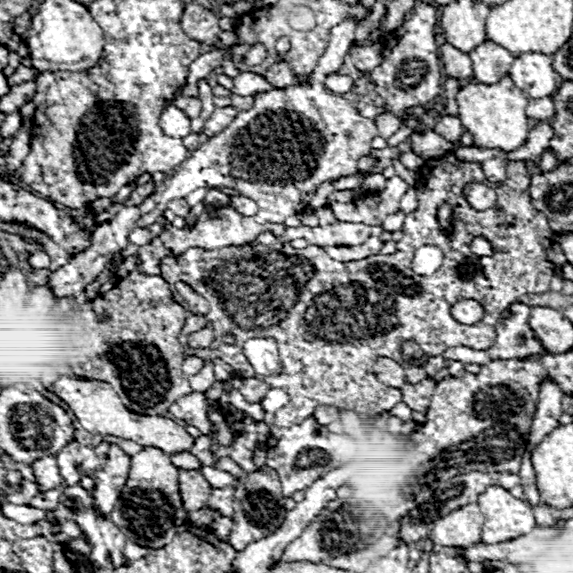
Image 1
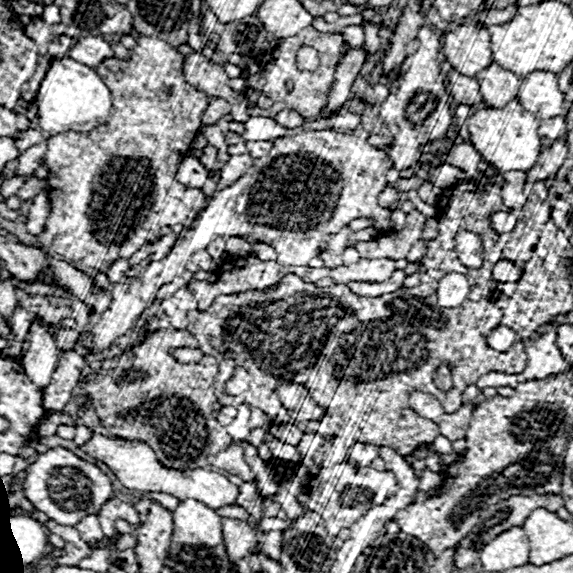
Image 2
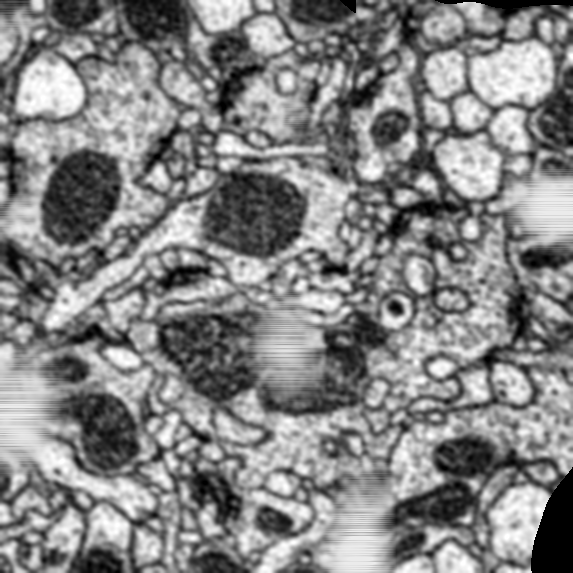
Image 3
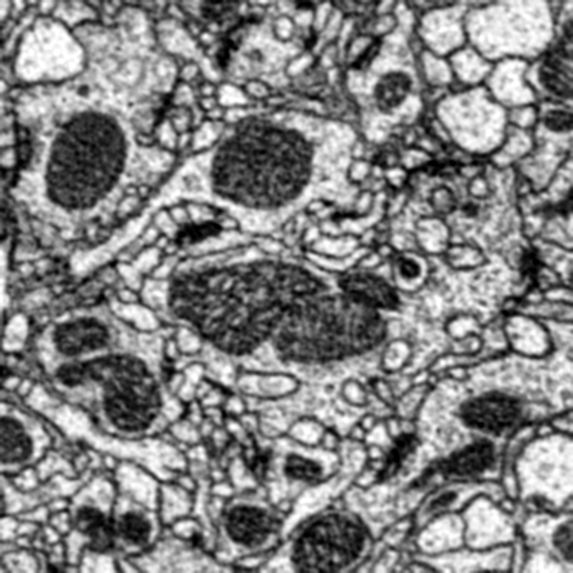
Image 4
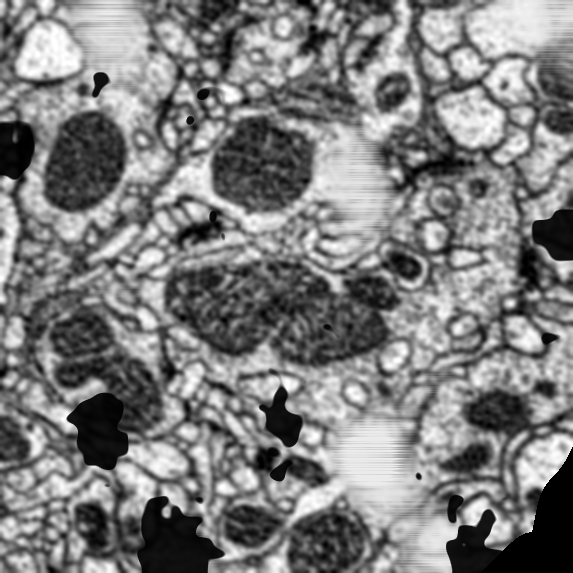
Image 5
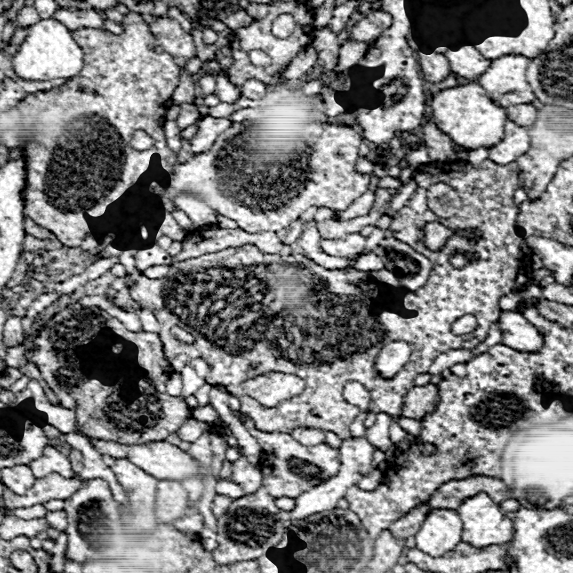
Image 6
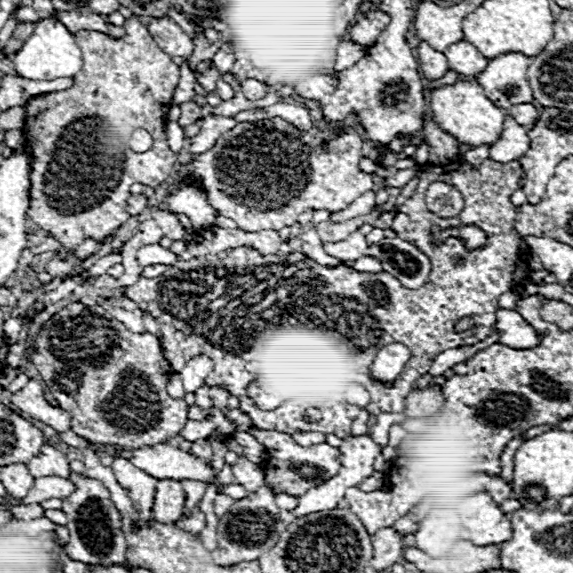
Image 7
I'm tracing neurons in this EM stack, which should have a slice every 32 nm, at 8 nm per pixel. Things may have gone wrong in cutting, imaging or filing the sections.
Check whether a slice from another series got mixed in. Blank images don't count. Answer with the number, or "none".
none

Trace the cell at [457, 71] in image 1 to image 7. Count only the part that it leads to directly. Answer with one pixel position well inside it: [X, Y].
[434, 64]

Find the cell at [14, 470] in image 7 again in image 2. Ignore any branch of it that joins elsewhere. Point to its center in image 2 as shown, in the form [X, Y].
[90, 530]

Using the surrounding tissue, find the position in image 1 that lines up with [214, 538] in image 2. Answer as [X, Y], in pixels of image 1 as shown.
[168, 487]

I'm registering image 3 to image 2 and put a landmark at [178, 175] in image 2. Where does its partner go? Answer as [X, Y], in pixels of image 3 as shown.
[142, 179]

